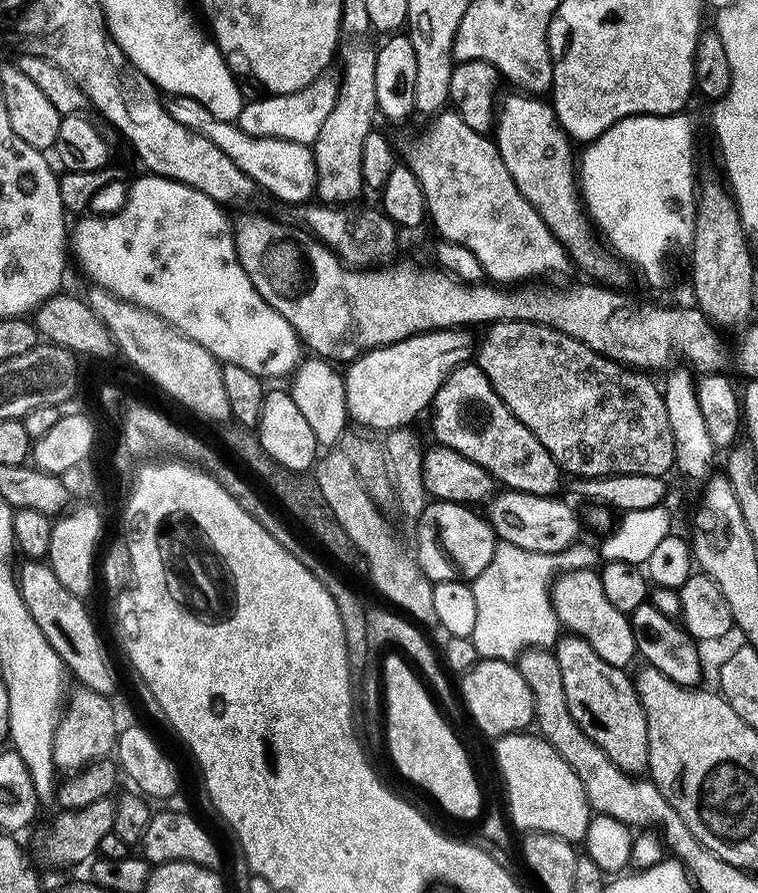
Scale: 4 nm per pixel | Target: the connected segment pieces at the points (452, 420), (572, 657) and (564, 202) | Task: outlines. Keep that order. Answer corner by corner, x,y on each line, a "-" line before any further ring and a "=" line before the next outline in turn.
461,365
440,388
432,407
434,432
441,447
457,450
458,454
482,466
509,491
555,497
563,473
538,438
518,422
479,365
=
561,635
554,651
566,685
566,703
570,705
570,714
574,714
574,722
582,726
582,734
606,753
618,770
627,776
643,777
650,762
650,734
635,679
628,677
625,669
610,666
610,662
598,658
594,646
580,636
=
532,94
515,95
499,101
494,125
494,143
502,154
502,162
506,162
506,170
510,170
510,178
514,178
514,186
518,186
518,190
522,190
522,198
526,198
526,202
530,202
530,206
542,214
542,222
550,226
554,238
558,238
572,257
573,265
581,268
589,281
612,290
623,289
623,284
628,280
625,267
618,262
612,265
604,257
605,249
582,203
582,193
578,187
578,162
572,154
574,144
558,122
556,109
547,99

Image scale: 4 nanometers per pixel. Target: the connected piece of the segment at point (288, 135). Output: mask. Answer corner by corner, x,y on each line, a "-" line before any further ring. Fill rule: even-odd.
325,74
318,77
306,90
298,94
285,96
270,96
259,98
253,102
245,103
238,121
242,130
254,138
278,138
288,142
315,145
318,134
322,134
322,126
330,119
334,106
338,103
340,93
340,80

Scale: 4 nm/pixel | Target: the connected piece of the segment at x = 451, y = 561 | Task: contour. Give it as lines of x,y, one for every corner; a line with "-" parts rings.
429,503
414,532
414,551
422,574
433,585
462,580
473,582
494,561
498,541
492,523
467,504

